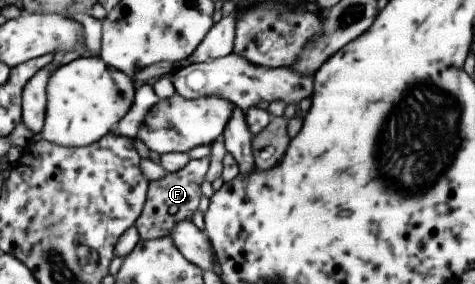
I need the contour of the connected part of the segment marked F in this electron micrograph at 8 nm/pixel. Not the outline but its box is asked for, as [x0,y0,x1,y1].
[134,156,209,240]

